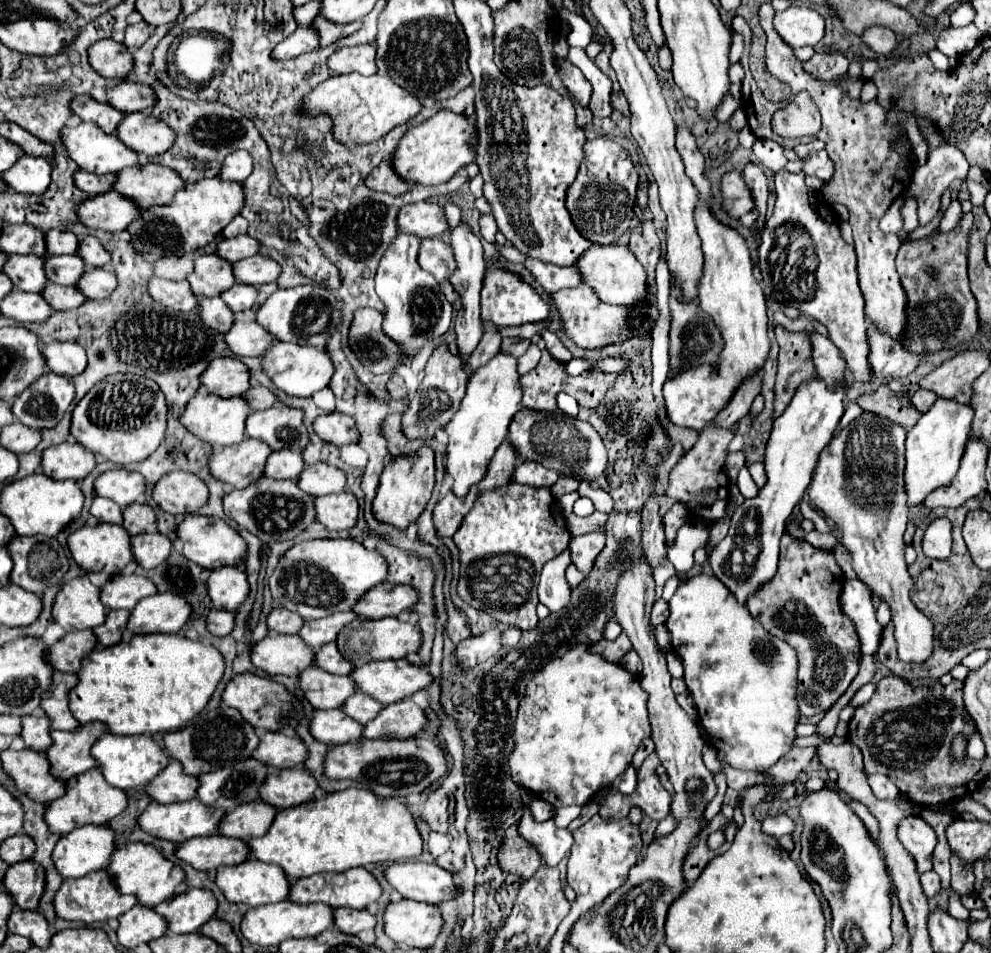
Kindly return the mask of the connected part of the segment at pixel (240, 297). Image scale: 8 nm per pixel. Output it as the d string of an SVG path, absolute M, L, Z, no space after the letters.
M236 283L236 285L230 287L228 291L224 291L224 295L222 295L224 303L226 303L234 313L252 309L254 303L256 303L256 297L258 297L258 287L252 287L252 285L246 285L246 283Z

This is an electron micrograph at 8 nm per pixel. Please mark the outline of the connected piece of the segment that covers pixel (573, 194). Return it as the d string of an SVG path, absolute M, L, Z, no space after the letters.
M596 137L584 145L584 161L580 165L576 181L568 187L566 207L572 215L576 229L598 245L616 243L618 237L628 231L628 207L636 201L636 169L628 151L610 137Z

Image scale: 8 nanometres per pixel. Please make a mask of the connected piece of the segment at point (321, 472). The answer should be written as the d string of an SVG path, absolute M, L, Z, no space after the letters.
M316 463L300 473L298 487L312 497L342 493L346 489L346 475L338 467Z

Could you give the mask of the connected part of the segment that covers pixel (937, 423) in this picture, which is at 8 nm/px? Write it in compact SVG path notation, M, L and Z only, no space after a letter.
M936 399L928 413L908 431L906 437L906 491L908 505L916 505L926 499L936 487L948 485L960 467L964 447L972 429L974 411L970 405L956 403L956 399Z

